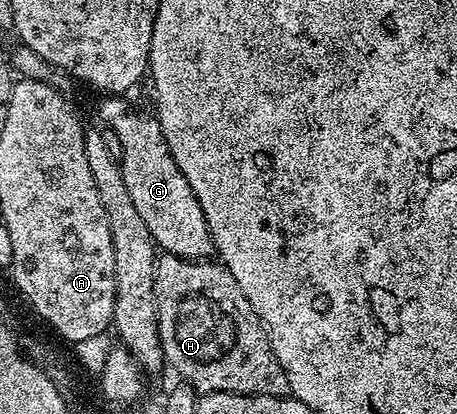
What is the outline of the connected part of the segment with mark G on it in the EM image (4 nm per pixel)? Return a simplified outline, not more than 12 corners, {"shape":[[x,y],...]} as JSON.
{"shape":[[102,98],[123,143],[123,185],[154,243],[215,251],[194,190],[152,116]]}

